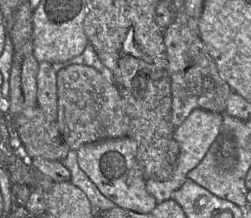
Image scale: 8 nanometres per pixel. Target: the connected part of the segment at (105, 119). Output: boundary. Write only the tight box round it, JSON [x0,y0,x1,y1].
[56,64,128,150]

